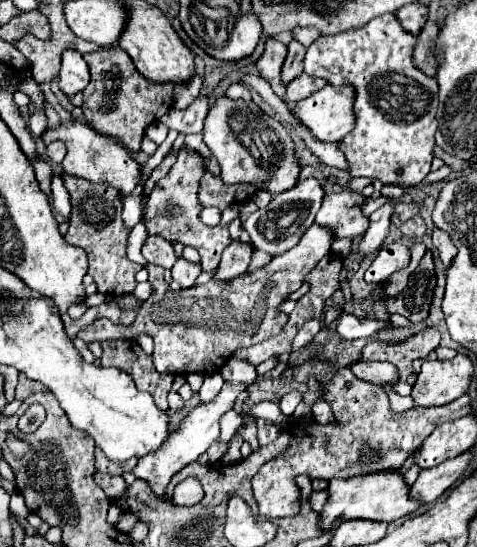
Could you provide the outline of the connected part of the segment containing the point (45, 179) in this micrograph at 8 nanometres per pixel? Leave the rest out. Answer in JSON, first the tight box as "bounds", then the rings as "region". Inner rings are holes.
{"bounds":[33,158,51,198],"region":[[[41,158],[33,164],[33,168],[35,168],[35,174],[37,174],[37,182],[39,182],[39,186],[41,186],[41,190],[51,198],[51,166],[49,164],[45,164]]]}

